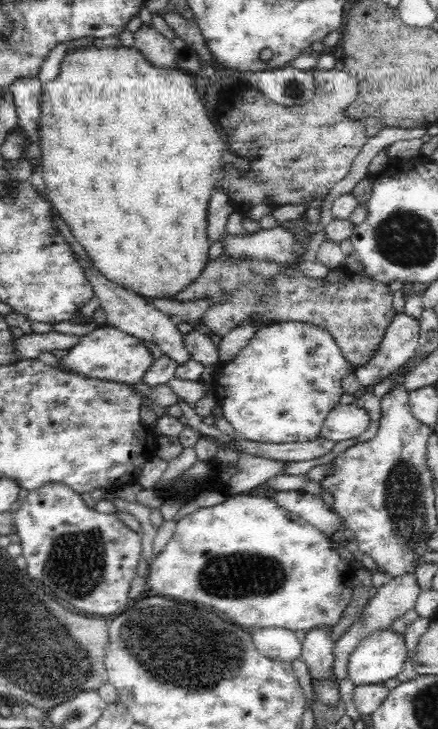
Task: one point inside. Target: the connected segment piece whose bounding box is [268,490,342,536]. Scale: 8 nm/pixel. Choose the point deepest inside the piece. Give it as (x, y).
(312, 509)

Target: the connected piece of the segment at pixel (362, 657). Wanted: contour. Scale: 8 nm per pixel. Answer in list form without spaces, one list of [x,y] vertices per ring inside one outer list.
[[[393,628],[375,632],[349,656],[349,678],[356,687],[384,683],[402,670],[406,657],[403,635],[393,632]]]

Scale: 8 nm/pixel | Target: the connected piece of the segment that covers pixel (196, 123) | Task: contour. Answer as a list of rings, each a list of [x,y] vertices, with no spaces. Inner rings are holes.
[[[124,40],[122,46],[116,47],[79,46],[66,52],[56,78],[42,84],[39,102],[38,147],[40,147],[45,194],[56,208],[58,216],[70,227],[74,238],[82,244],[88,256],[93,258],[93,265],[110,282],[115,282],[140,297],[168,299],[168,296],[174,296],[176,292],[184,290],[190,282],[194,282],[204,270],[208,260],[206,210],[209,198],[215,191],[214,184],[223,174],[220,162],[222,162],[225,147],[225,140],[218,136],[219,132],[216,132],[211,117],[197,92],[194,77],[180,68],[158,68],[156,64],[146,60],[146,57],[130,41]]]

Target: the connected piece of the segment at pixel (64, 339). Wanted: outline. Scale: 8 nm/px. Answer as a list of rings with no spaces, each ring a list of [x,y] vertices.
[[[56,331],[47,333],[24,333],[12,340],[14,345],[14,355],[18,360],[38,359],[43,352],[52,350],[71,349],[77,342],[79,337],[68,336]]]

